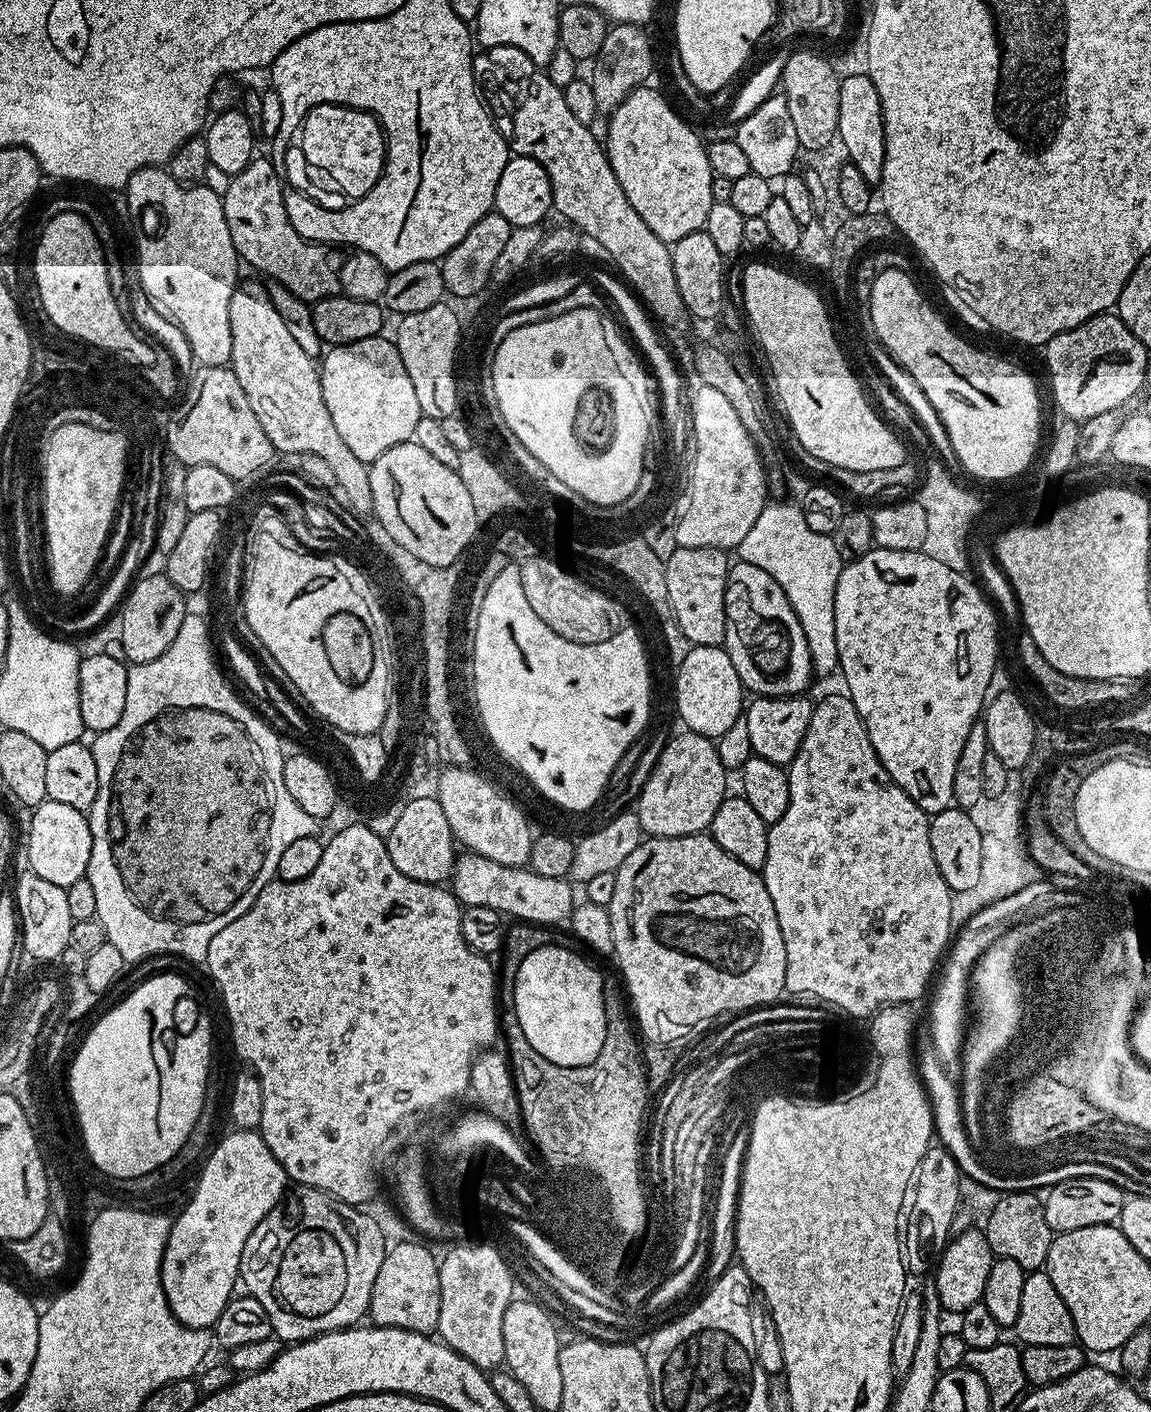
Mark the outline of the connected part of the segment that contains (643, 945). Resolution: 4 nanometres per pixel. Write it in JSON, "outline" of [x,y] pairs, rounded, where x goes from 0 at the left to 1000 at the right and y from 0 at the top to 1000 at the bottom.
{"outline":[[[618,591],[603,592],[567,592],[557,594],[556,598],[546,605],[544,610],[534,617],[533,633],[530,635],[527,644],[530,647],[530,656],[533,658],[533,679],[539,686],[541,699],[551,717],[554,731],[560,737],[567,739],[591,738],[601,731],[601,727],[607,722],[619,722],[628,717],[643,718],[647,715],[656,715],[661,712],[670,712],[682,705],[683,700],[683,667],[679,667],[679,659],[676,656],[676,650],[672,647],[672,639],[669,639],[669,633],[664,627],[664,621],[656,615],[645,613],[641,608],[631,605],[627,599],[619,595]]]}

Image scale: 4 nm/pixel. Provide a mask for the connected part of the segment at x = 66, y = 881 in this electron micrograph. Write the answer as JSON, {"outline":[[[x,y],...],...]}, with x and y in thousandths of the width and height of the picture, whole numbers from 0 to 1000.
{"outline":[[[41,566],[30,573],[27,578],[23,613],[26,617],[33,622],[40,622],[40,625],[47,625],[47,627],[55,629],[74,623],[80,601],[80,591],[76,577],[61,571],[54,571],[54,568]]]}

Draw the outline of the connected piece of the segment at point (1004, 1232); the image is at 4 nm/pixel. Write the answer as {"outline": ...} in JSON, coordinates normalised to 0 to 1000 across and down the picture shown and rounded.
{"outline":[[[899,843],[873,844],[858,858],[858,865],[853,867],[857,880],[863,890],[870,890],[884,894],[891,899],[904,899],[910,896],[916,873],[909,865],[907,851]]]}

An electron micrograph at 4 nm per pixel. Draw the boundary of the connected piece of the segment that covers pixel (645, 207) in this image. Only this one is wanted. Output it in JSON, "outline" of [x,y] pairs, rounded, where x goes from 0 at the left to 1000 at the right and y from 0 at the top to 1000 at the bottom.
{"outline":[[[557,61],[549,64],[527,83],[528,99],[526,107],[528,114],[537,126],[537,132],[544,137],[547,146],[558,152],[558,157],[572,166],[572,169],[583,174],[589,169],[596,169],[596,166],[603,166],[611,162],[613,152],[617,152],[618,129],[620,124],[615,114],[615,106],[609,98],[609,94],[601,91],[573,65],[564,61]]]}

